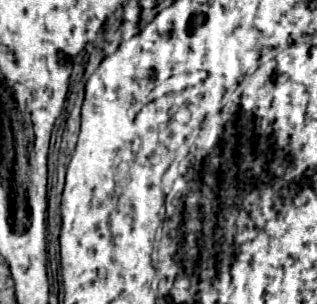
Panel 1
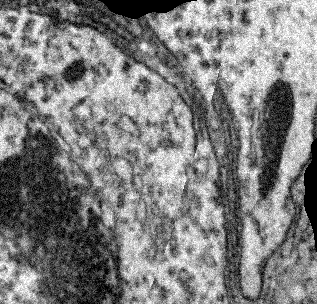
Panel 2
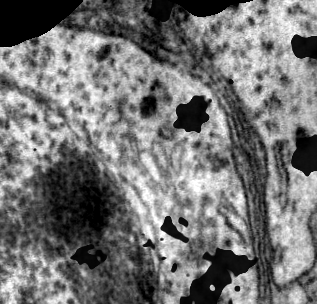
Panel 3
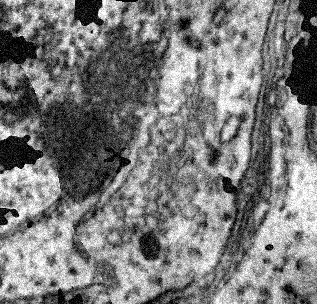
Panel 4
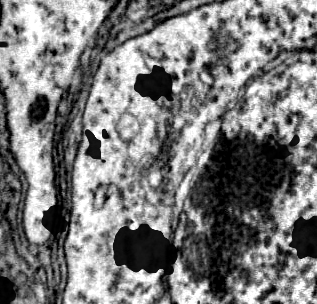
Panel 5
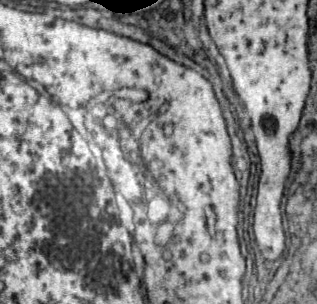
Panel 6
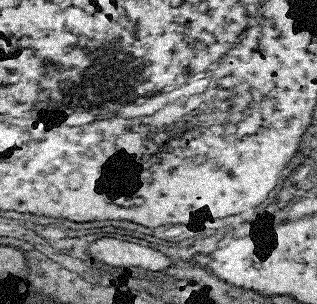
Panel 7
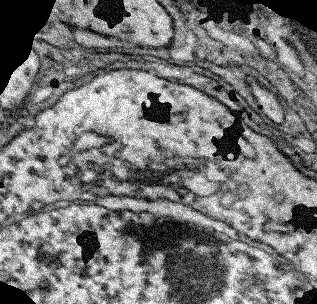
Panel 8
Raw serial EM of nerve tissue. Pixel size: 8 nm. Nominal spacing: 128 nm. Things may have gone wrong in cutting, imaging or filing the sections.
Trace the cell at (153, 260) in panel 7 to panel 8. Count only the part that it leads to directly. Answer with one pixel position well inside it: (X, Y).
(269, 103)

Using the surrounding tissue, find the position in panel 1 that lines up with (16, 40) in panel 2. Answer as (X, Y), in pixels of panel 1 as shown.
(259, 10)

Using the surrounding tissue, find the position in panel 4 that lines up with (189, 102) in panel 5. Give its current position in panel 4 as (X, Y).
(129, 217)

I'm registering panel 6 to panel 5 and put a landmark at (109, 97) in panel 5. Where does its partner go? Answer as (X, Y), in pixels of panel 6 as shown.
(204, 119)

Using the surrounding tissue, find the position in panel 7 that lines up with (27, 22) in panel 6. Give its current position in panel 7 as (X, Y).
(305, 39)

